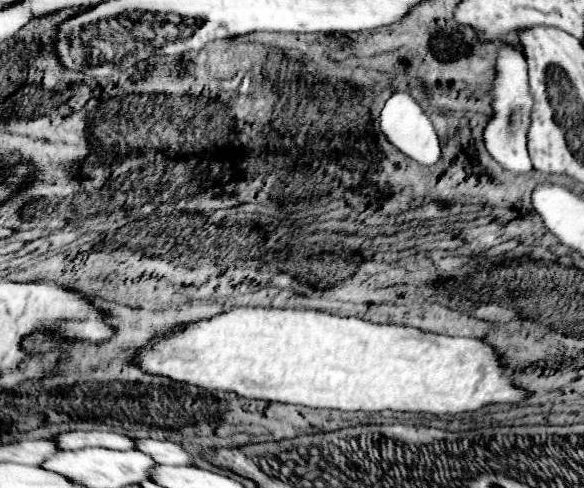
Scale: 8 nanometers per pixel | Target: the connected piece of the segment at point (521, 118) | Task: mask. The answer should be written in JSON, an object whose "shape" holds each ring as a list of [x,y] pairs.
{"shape":[[[501,43],[495,51],[495,77],[489,89],[489,107],[491,115],[483,129],[483,143],[487,153],[509,173],[525,175],[531,171],[529,155],[525,149],[525,127],[529,127],[529,111],[531,111],[531,97],[517,93],[517,81],[527,77],[525,59],[517,47],[511,43]]]}

